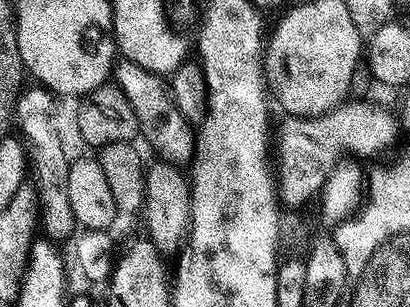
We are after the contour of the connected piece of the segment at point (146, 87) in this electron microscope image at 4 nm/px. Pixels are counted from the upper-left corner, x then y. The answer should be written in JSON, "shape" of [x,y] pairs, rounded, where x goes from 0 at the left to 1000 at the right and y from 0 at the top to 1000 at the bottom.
{"shape":[[[300,199],[278,221],[276,257],[305,303],[315,342],[324,342],[346,450],[359,450],[361,472],[388,502],[380,508],[429,537],[463,534],[476,502],[480,440],[468,404],[459,401],[456,384],[432,355],[400,248],[344,225],[332,205]]]}

